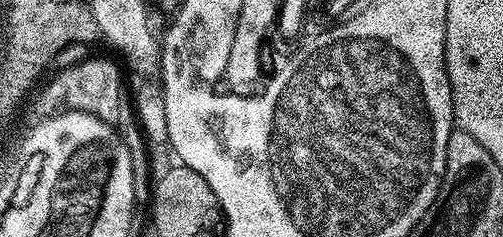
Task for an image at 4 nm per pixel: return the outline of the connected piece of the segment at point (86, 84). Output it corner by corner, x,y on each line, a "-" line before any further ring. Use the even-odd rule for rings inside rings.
87,58
70,68
63,68
57,73
58,77
47,86
38,100
38,108
42,114
50,114
61,109
62,96
66,99
65,107
75,112
87,112
100,118
105,124
111,124
122,135
122,140
132,154
132,168
134,170
134,199
138,202
149,201
152,195
152,175
150,167
152,161
150,150
146,146
146,136
142,126
138,123
134,111
131,93
126,93
126,84
122,81
122,72
110,60
93,60

